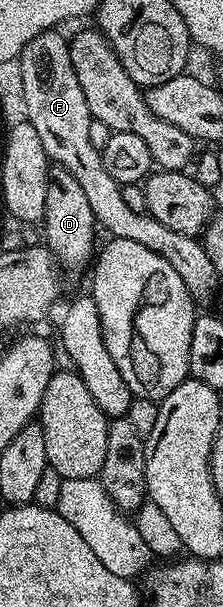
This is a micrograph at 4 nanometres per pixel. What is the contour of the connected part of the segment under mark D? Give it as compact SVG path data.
M59 166L48 169L48 185L46 186L46 206L44 207L44 240L49 252L56 258L61 269L70 272L80 272L93 259L96 244L98 225L94 218L94 210L90 210L90 201L87 200L82 186L78 186L74 174L70 170Z

